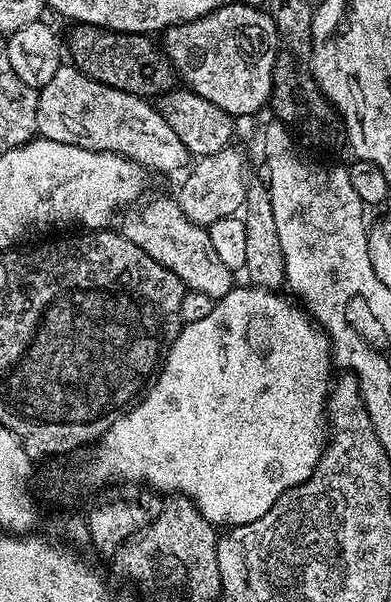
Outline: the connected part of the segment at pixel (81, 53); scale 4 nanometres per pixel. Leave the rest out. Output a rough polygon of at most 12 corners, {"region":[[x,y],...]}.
{"region":[[76,24],[78,71],[146,101],[178,86],[148,34]]}

